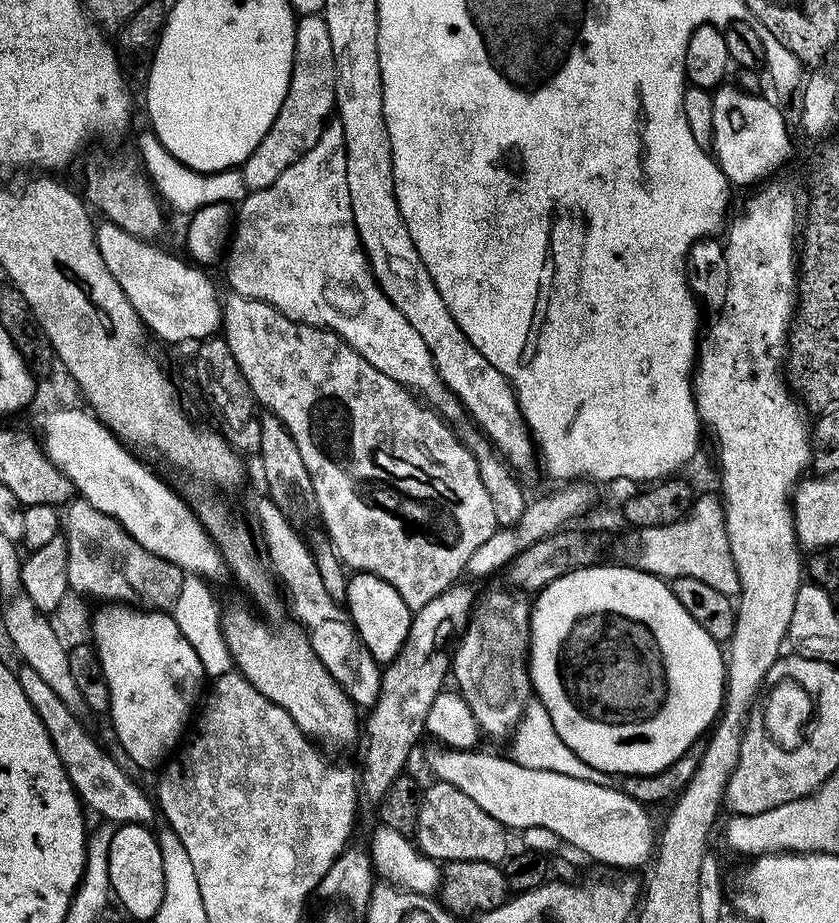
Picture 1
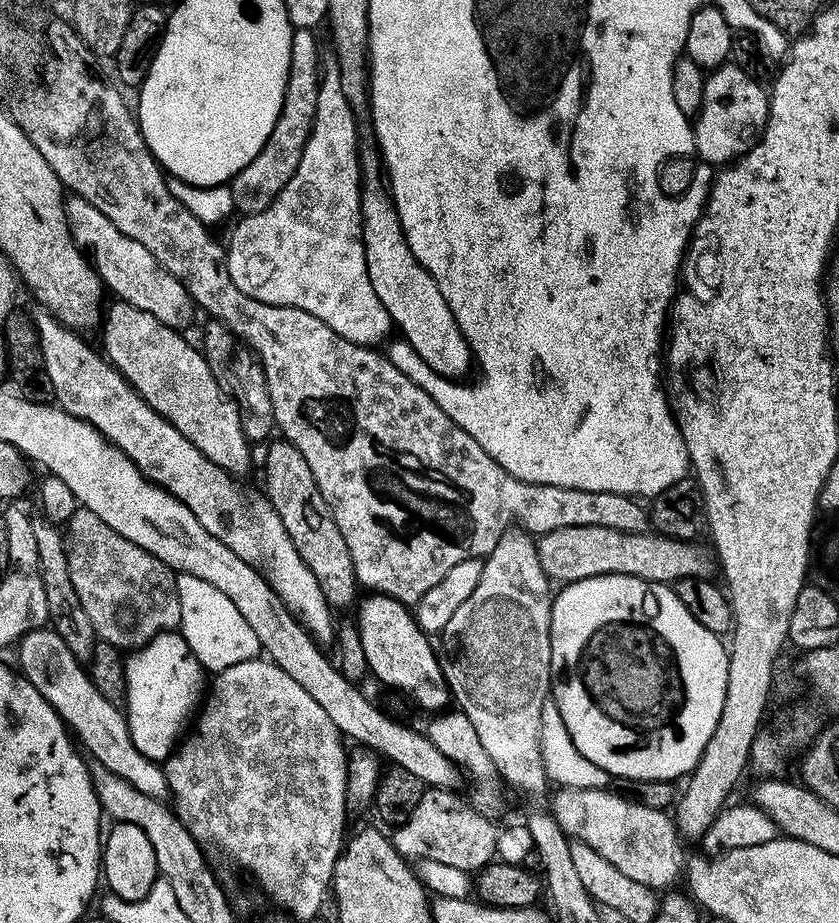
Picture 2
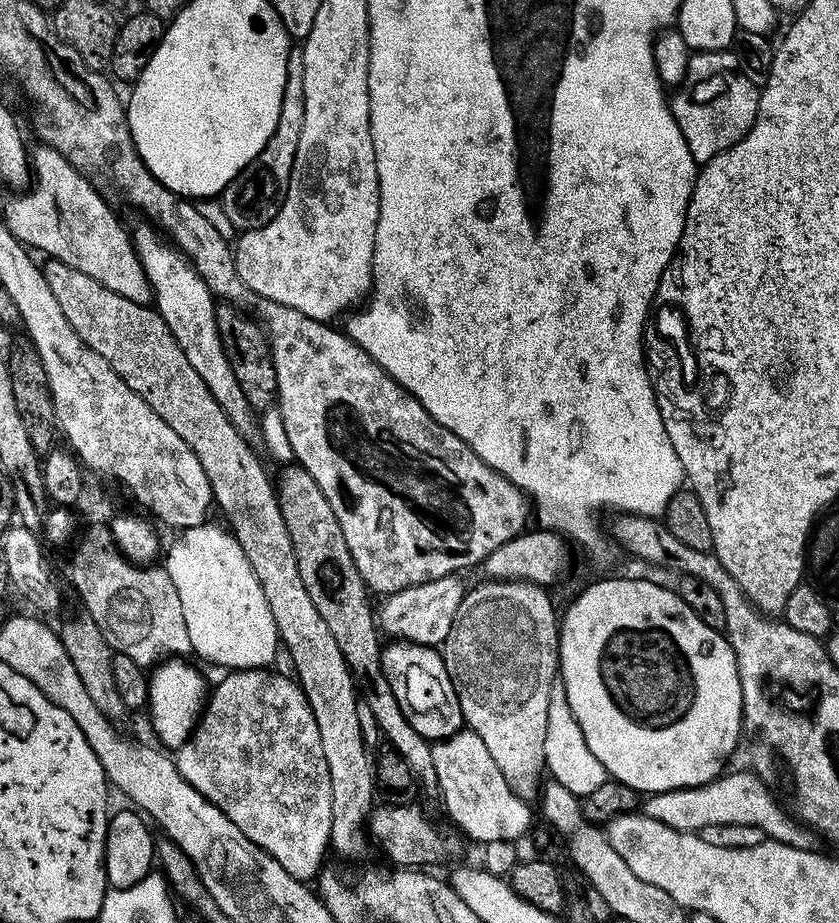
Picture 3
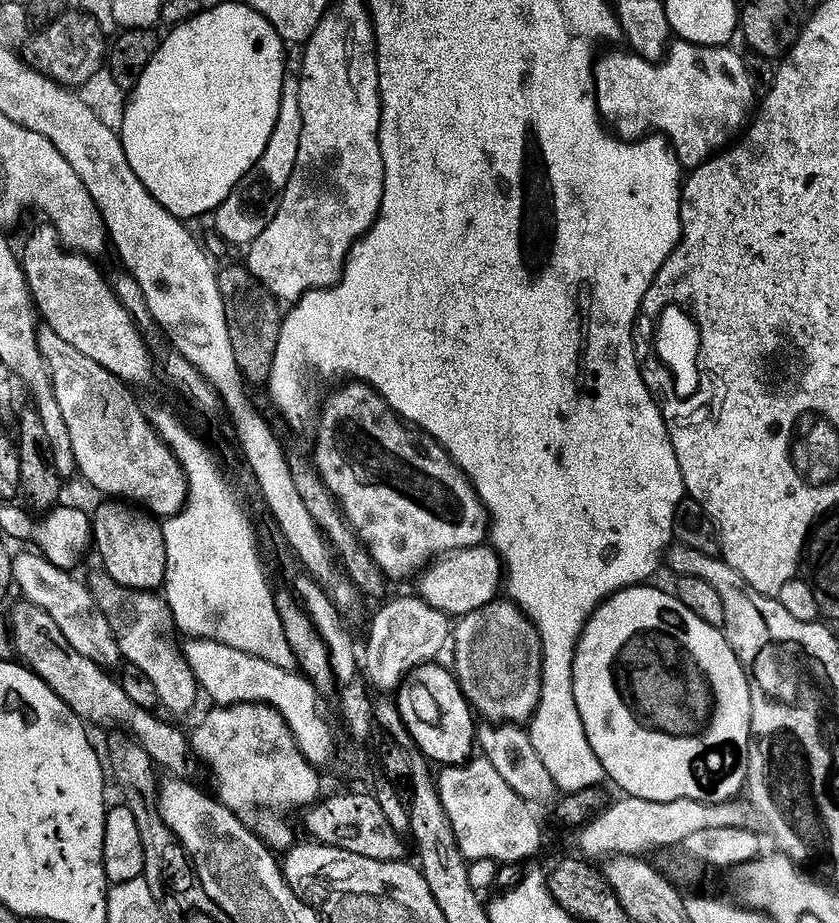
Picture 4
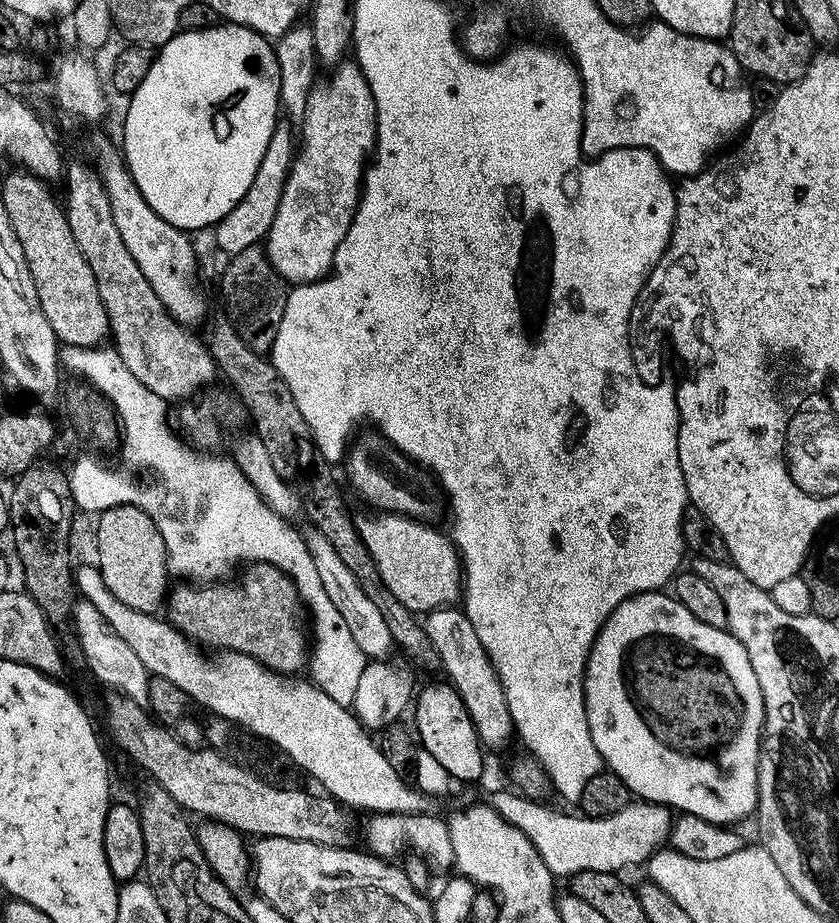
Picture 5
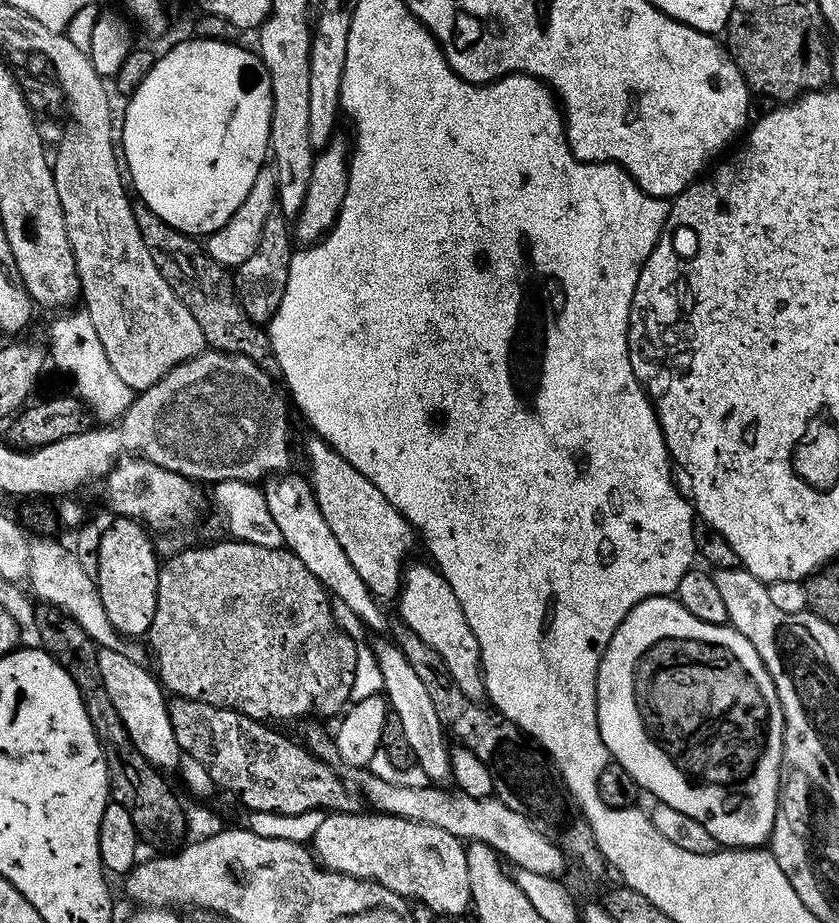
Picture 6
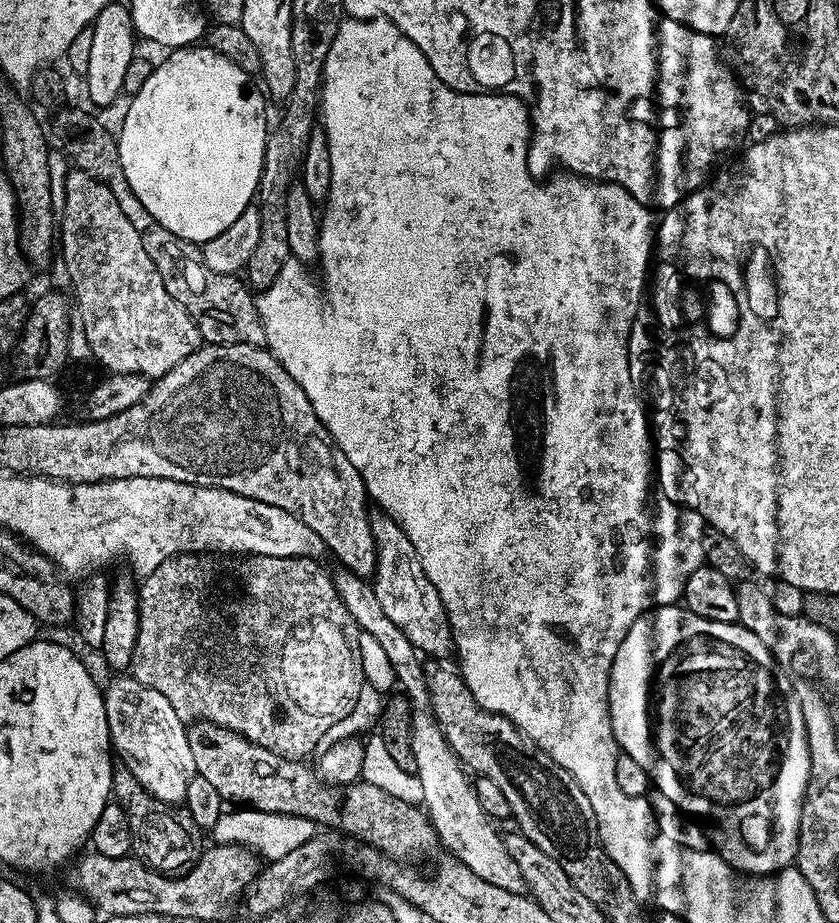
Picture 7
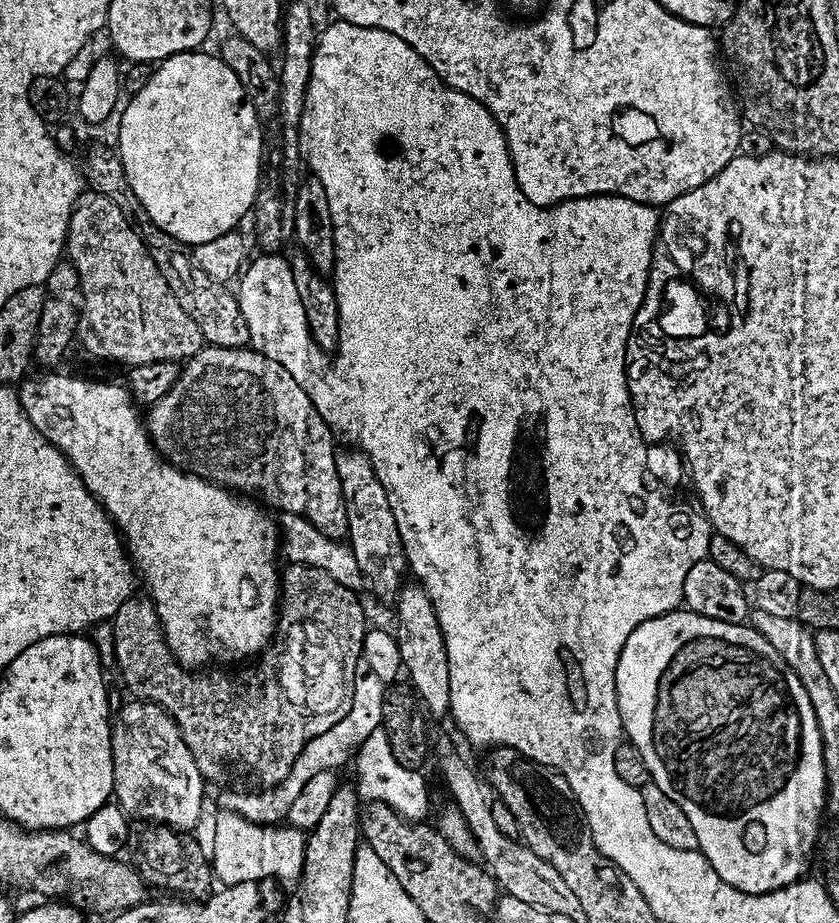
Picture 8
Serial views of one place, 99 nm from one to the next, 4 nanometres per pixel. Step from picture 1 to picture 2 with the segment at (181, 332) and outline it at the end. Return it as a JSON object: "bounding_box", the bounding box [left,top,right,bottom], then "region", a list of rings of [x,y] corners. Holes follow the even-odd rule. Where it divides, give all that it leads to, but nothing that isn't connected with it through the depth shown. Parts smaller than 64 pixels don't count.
{"bounding_box":[64,195,194,330],"region":[[[78,195],[67,197],[64,213],[68,215],[68,229],[72,232],[72,237],[76,239],[77,244],[90,249],[92,267],[96,269],[105,289],[111,295],[113,292],[116,300],[125,300],[138,310],[146,310],[146,314],[154,314],[158,322],[171,328],[180,330],[185,327],[183,324],[191,318],[192,312],[194,313],[192,297],[184,289],[184,284],[171,276],[157,262],[154,254],[150,254],[150,250],[142,246],[142,242],[126,238],[126,234],[122,234],[118,226],[114,226],[114,222],[106,218],[106,214],[102,214],[102,210],[90,206],[90,202]]]}

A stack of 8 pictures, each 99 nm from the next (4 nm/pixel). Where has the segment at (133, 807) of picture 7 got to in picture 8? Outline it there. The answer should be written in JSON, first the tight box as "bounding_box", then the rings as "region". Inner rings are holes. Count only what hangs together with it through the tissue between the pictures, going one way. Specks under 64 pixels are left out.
{"bounding_box":[127,822,214,902],"region":[[[136,822],[128,830],[127,855],[136,873],[144,879],[145,885],[161,888],[161,893],[171,894],[176,898],[187,898],[192,902],[200,902],[213,891],[214,873],[212,865],[198,848],[193,838],[183,840],[177,829],[166,824]]]}

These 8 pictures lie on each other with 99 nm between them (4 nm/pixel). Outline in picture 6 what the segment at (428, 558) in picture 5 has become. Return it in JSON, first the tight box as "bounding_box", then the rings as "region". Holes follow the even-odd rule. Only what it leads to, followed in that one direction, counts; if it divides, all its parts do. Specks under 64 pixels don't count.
{"bounding_box":[308,438,414,597],"region":[[[312,438],[308,444],[308,468],[312,471],[312,493],[316,496],[322,518],[326,526],[334,530],[334,538],[338,538],[338,546],[346,550],[350,566],[358,570],[358,578],[366,582],[373,596],[395,597],[402,583],[402,569],[409,559],[412,536],[414,540],[412,525],[402,513],[394,510],[394,506],[390,506],[390,502],[386,502],[386,494],[382,494],[370,478],[354,470],[342,454],[319,438]]]}

